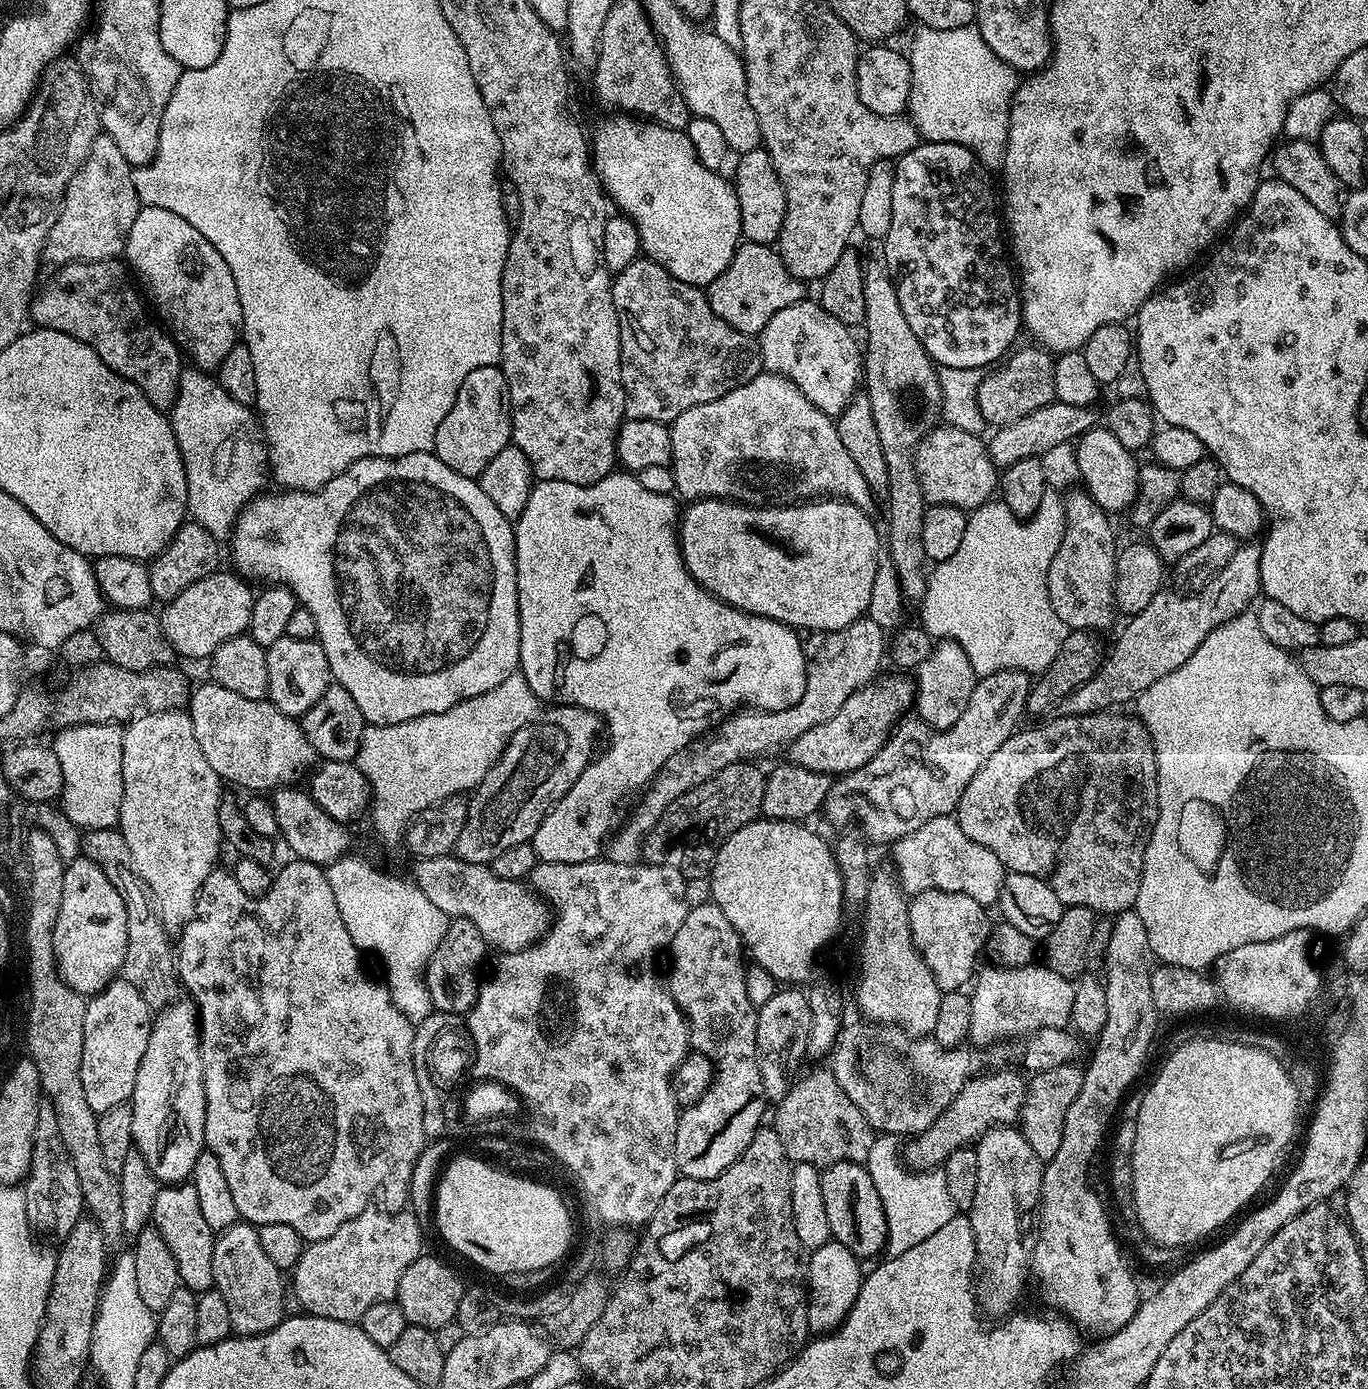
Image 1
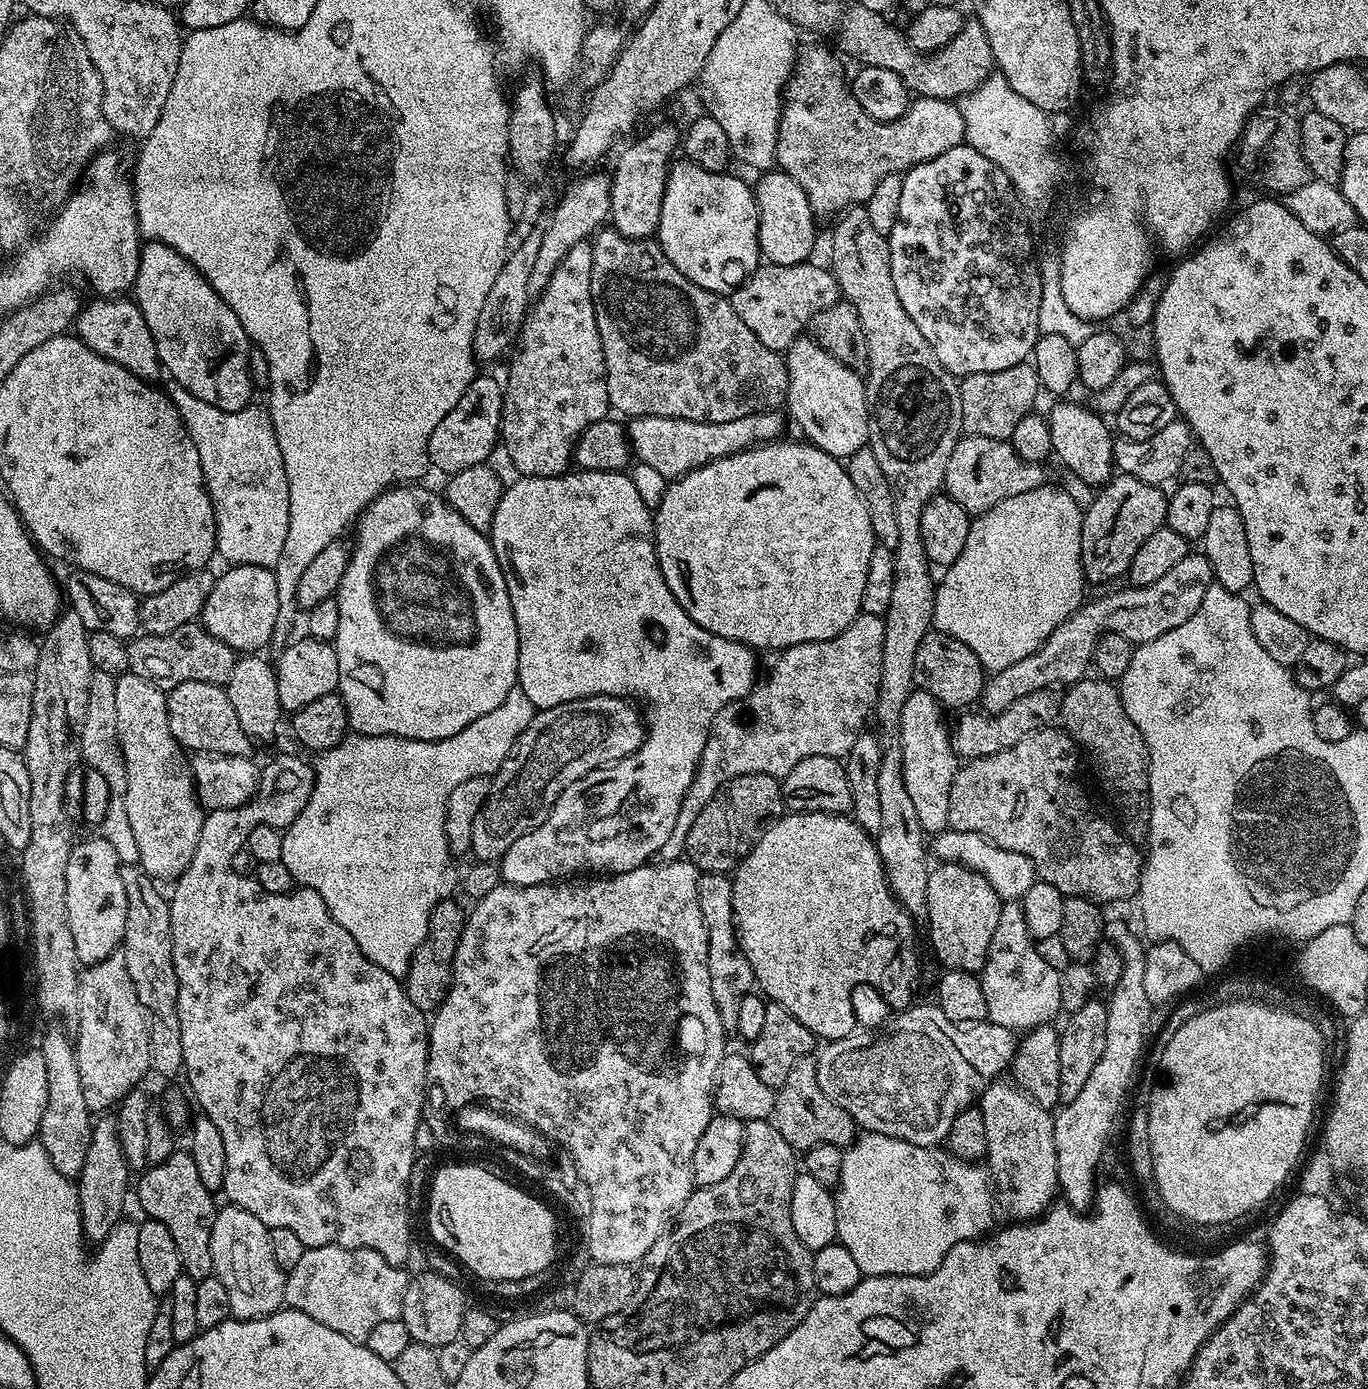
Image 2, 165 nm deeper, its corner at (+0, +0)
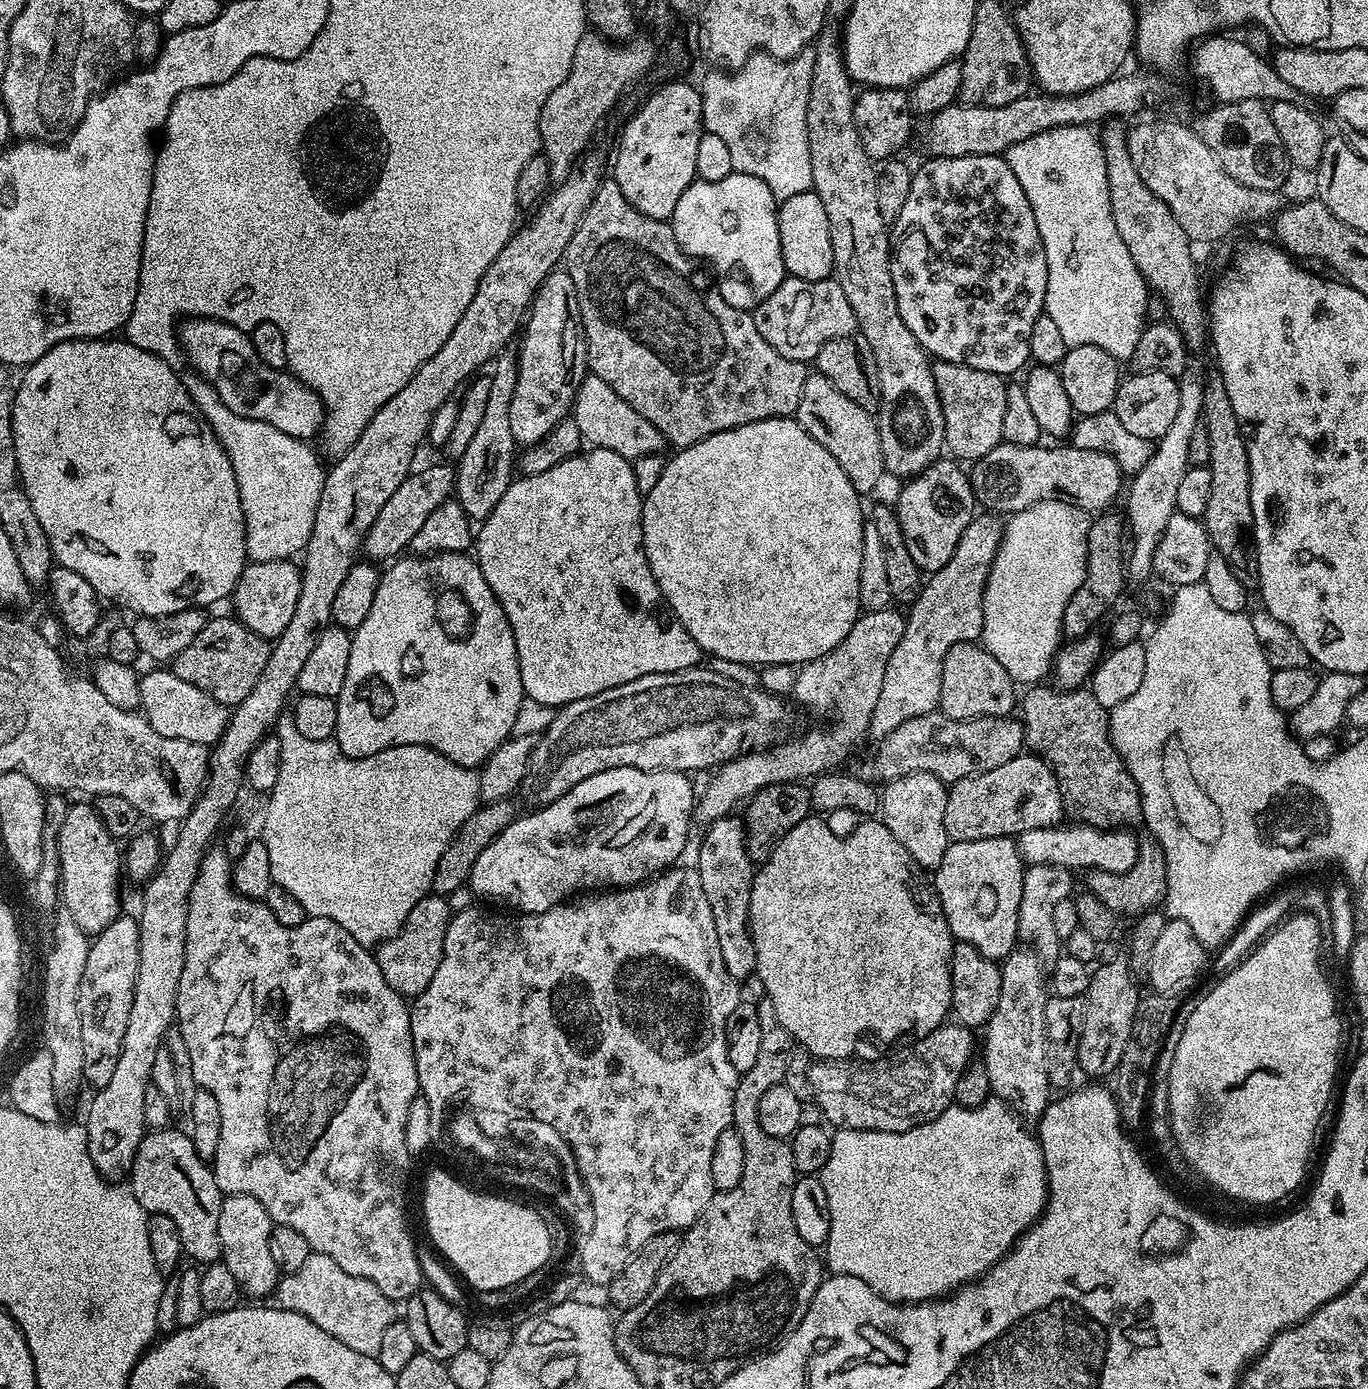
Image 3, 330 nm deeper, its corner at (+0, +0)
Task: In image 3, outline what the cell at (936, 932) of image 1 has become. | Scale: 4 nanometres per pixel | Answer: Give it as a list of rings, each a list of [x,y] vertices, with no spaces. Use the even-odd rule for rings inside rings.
[[[1010,836],[949,843],[942,862],[934,869],[934,887],[953,941],[974,946],[978,954],[997,962],[1010,955],[1020,935],[1018,906],[1022,902],[1025,867]]]

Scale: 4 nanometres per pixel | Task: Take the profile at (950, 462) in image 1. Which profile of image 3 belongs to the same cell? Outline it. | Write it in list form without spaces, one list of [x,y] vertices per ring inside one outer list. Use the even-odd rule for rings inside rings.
[[[1001,442],[990,450],[990,454],[975,461],[970,468],[970,479],[977,505],[992,514],[1011,514],[1038,502],[1057,500],[1078,506],[1089,514],[1100,514],[1111,505],[1108,503],[1119,492],[1121,495],[1126,476],[1110,454],[1071,446],[1044,447],[1040,444],[1014,446]]]

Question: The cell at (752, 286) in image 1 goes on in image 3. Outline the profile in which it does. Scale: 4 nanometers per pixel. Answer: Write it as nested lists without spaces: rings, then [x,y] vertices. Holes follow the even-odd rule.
[[[785,275],[778,290],[751,309],[751,314],[754,326],[758,326],[758,334],[762,334],[762,338],[782,354],[782,358],[805,362],[815,361],[818,350],[822,350],[826,342],[852,336],[858,328],[854,310],[850,310],[850,302],[846,302],[846,294],[834,278],[806,282]]]

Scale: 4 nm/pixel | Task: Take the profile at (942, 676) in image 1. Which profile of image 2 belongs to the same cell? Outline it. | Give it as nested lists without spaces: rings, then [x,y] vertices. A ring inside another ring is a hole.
[[[914,690],[906,698],[906,706],[902,706],[900,719],[900,749],[902,750],[902,778],[906,782],[906,794],[910,794],[914,811],[918,814],[918,822],[922,822],[922,830],[926,834],[943,832],[948,827],[950,818],[950,786],[954,782],[954,774],[958,774],[962,763],[961,757],[952,749],[952,738],[949,725],[944,725],[945,709],[928,692]]]

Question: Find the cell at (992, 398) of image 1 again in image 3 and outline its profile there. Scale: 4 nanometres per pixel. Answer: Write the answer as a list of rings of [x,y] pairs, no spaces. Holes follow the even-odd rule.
[[[949,360],[933,363],[932,373],[938,386],[938,398],[942,402],[947,451],[960,462],[981,460],[1004,440],[1002,422],[1006,414],[1008,389],[1005,377],[986,370],[974,370],[970,366]]]

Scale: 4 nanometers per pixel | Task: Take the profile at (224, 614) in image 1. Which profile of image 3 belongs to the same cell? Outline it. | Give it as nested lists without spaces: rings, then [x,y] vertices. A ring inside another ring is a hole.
[[[271,560],[261,564],[245,564],[238,578],[236,588],[232,591],[230,603],[234,609],[235,619],[248,627],[263,640],[275,641],[286,630],[286,625],[294,615],[294,606],[298,606],[298,590],[302,575],[299,567],[295,568],[292,560]]]

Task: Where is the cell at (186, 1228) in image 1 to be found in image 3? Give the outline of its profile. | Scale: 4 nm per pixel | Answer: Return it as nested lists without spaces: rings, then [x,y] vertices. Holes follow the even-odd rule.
[[[174,1127],[145,1131],[138,1154],[134,1154],[130,1187],[134,1198],[142,1202],[149,1214],[166,1214],[166,1218],[171,1218],[174,1226],[178,1226],[184,1256],[197,1265],[207,1266],[221,1259],[218,1214],[222,1193],[209,1161],[202,1159],[198,1150],[194,1150],[191,1135],[187,1131],[179,1132]]]

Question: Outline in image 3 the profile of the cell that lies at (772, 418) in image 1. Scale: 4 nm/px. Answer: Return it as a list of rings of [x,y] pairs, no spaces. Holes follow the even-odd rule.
[[[589,374],[577,385],[571,415],[581,437],[587,443],[589,441],[591,447],[614,450],[614,454],[629,462],[665,451],[663,448],[666,448],[666,441],[658,426],[651,424],[647,418],[642,418],[642,414],[638,414],[634,406],[622,402],[622,398],[618,398],[618,394],[614,394],[614,390],[597,376]]]

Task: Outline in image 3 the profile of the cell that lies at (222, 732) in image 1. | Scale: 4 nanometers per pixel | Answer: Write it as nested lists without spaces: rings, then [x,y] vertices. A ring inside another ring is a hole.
[[[171,670],[148,672],[140,676],[140,708],[148,724],[162,738],[182,738],[191,744],[214,746],[224,736],[228,725],[229,709],[219,704],[210,694],[182,682]]]

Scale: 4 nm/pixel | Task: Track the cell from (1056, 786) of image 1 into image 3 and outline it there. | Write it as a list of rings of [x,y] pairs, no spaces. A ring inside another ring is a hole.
[[[1021,754],[1010,758],[1010,762],[1005,762],[1002,766],[994,766],[994,770],[986,770],[977,776],[967,776],[962,778],[957,784],[951,785],[946,798],[946,834],[949,841],[954,840],[981,840],[982,838],[994,838],[995,836],[1017,837],[1021,832],[1026,830],[1038,830],[1039,828],[1054,828],[1057,824],[1065,819],[1064,803],[1062,802],[1062,794],[1060,787],[1056,781],[1056,776],[1052,773],[1052,767],[1045,760],[1040,759],[1035,754]]]

